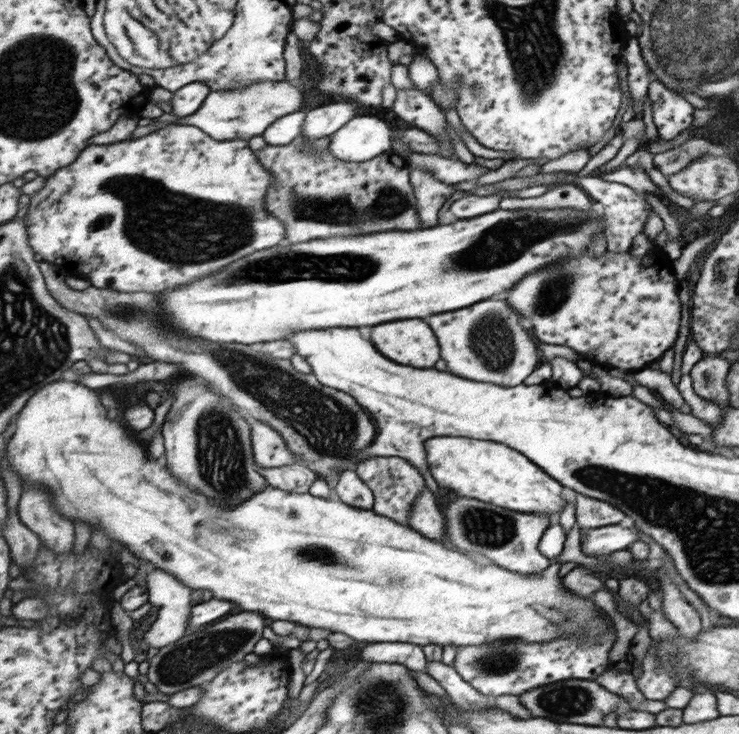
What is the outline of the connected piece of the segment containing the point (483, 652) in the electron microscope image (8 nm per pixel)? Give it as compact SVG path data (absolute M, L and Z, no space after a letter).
M615 632L609 634L609 642L605 646L587 646L585 642L575 640L557 640L547 644L521 644L521 642L493 642L487 646L459 646L455 649L455 657L451 667L461 676L461 679L475 687L485 696L500 694L521 695L521 692L557 682L567 678L589 680L601 674L605 666L609 666L609 648L615 640Z

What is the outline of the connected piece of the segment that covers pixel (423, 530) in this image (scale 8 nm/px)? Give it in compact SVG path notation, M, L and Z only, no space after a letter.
M424 488L413 504L412 512L408 515L408 526L425 538L441 542L444 532L444 518L437 509L431 490Z

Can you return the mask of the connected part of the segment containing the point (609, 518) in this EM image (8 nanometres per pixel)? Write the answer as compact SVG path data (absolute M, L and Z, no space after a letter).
M577 494L574 502L574 516L579 529L587 530L618 524L624 514L608 502Z

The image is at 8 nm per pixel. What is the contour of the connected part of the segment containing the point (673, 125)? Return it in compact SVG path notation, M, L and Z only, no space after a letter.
M655 79L649 82L646 94L650 100L657 139L670 141L692 126L694 108L681 95L667 89Z

